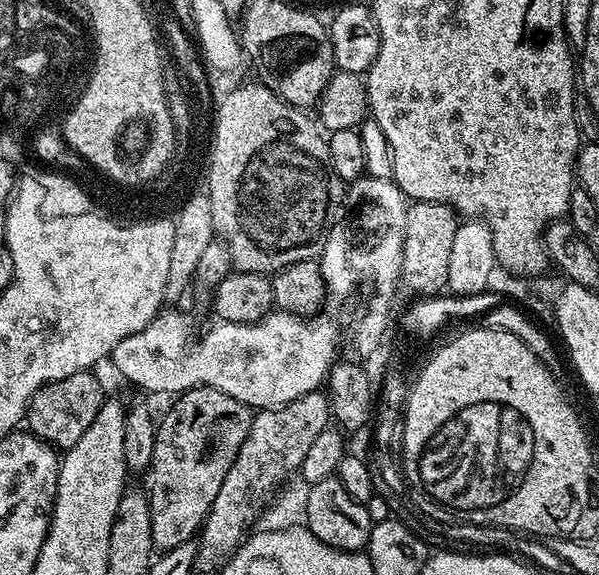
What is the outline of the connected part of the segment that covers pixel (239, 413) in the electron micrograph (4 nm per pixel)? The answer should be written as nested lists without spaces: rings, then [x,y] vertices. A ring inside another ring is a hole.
[[[195,386],[174,399],[167,415],[158,419],[153,440],[153,460],[149,467],[151,486],[151,527],[155,550],[162,552],[192,541],[207,518],[225,472],[233,468],[245,436],[249,436],[252,407],[211,386]]]

